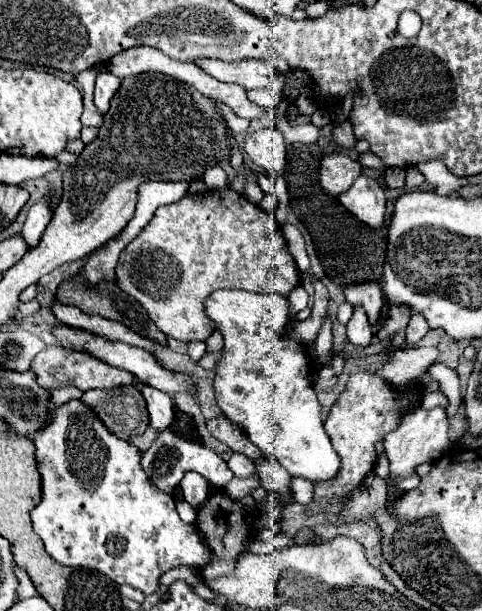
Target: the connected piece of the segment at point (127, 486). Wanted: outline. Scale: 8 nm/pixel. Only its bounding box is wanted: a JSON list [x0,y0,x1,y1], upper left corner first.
[30,400,208,594]

